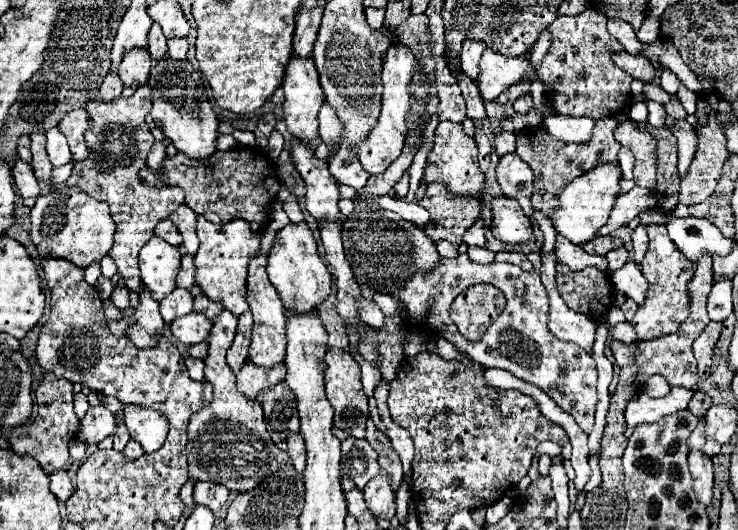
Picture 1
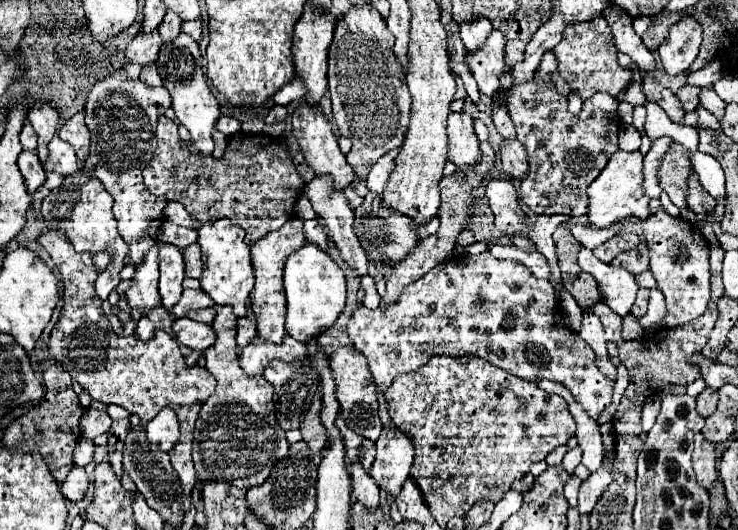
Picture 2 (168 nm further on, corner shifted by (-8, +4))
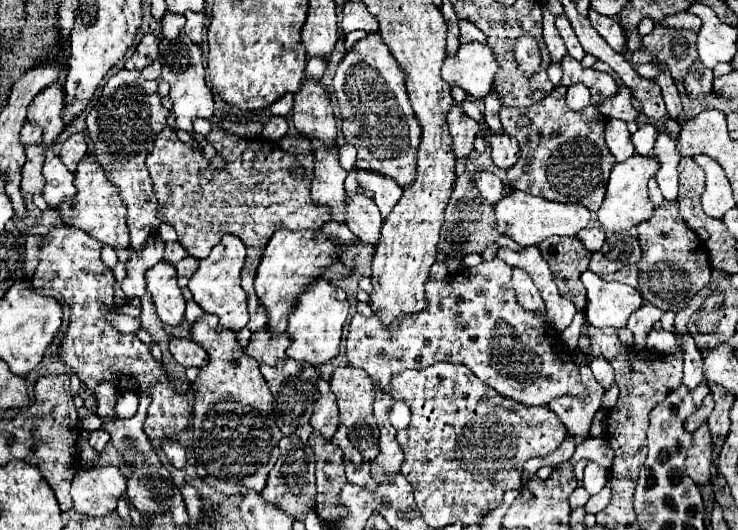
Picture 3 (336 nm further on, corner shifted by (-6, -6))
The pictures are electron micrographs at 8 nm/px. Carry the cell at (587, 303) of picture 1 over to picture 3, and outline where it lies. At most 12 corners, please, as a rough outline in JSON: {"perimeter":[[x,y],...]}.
{"perimeter":[[550,236],[538,248],[560,294],[584,310],[580,276],[592,252],[576,236]]}

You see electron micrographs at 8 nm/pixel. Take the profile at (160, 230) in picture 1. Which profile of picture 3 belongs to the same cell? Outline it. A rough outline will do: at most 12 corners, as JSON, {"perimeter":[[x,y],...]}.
{"perimeter":[[166,242],[164,260],[178,264],[186,250],[178,242]]}

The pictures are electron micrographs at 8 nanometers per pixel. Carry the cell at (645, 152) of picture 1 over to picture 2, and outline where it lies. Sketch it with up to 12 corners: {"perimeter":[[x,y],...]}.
{"perimeter":[[672,142],[660,160],[658,182],[678,208],[686,206],[692,164]]}

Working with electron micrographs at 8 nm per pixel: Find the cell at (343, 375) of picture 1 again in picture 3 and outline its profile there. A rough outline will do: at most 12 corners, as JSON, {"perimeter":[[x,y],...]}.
{"perimeter":[[360,368],[334,370],[330,386],[350,442],[380,454],[374,384]]}

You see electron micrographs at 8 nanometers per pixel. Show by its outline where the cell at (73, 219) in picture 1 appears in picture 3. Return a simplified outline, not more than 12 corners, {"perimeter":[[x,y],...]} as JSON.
{"perimeter":[[92,152],[80,162],[78,194],[60,210],[68,226],[128,248],[126,206]]}

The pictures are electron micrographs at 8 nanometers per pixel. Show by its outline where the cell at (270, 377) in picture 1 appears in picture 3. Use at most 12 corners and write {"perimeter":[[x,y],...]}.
{"perimeter":[[268,326],[254,332],[246,352],[260,364],[286,360],[290,336]]}

